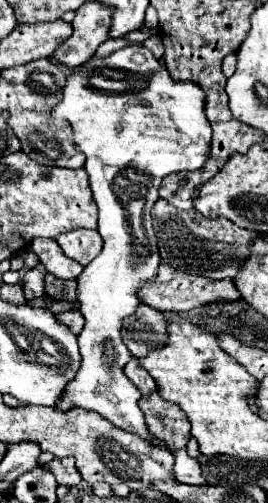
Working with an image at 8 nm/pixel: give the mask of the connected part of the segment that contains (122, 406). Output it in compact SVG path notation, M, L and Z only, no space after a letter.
M127 46L105 58L91 58L83 64L83 72L69 74L63 88L63 100L51 112L71 124L75 146L87 158L85 170L89 174L89 186L99 210L97 230L103 238L101 254L93 258L77 278L81 314L85 316L85 328L79 334L81 368L77 370L73 382L65 386L65 396L59 398L55 408L61 412L69 412L73 408L97 412L105 420L113 422L113 426L135 432L151 442L153 436L149 434L143 412L137 406L141 392L123 372L125 364L131 360L131 352L121 342L119 328L123 318L131 316L141 304L137 298L137 288L151 282L161 264L157 238L151 228L151 206L157 202L157 190L163 176L171 172L199 170L209 156L211 126L205 118L205 94L195 84L191 84L191 88L177 88L177 84L169 78L167 68L155 60L145 46Z

